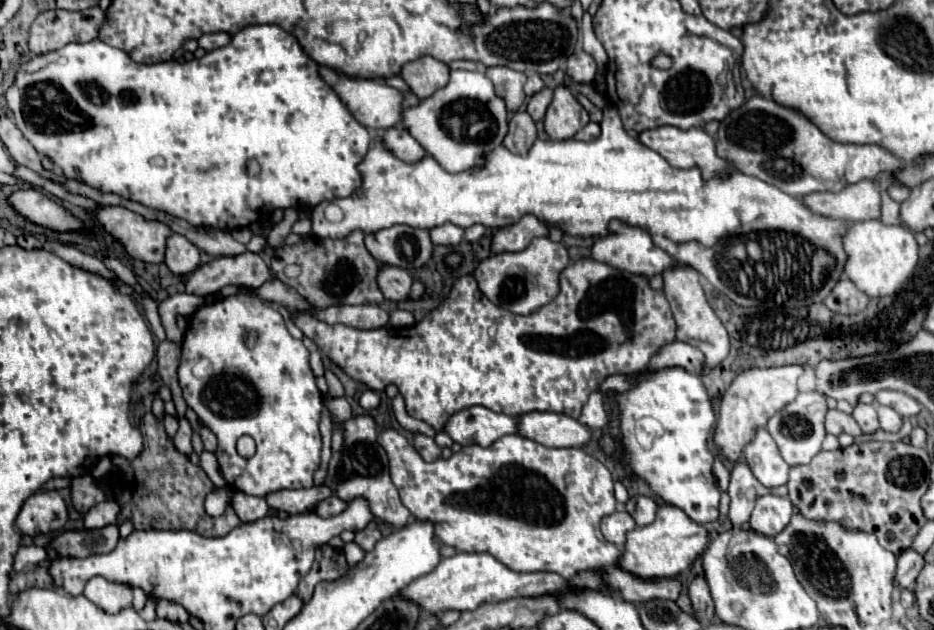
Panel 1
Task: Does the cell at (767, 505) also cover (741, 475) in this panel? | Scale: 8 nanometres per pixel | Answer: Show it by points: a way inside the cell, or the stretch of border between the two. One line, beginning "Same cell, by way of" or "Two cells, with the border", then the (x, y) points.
Two cells, with the border (747, 525), (750, 520), (751, 514), (753, 513), (754, 507), (757, 505), (758, 499), (760, 499), (760, 497), (763, 497), (767, 494), (787, 496)

